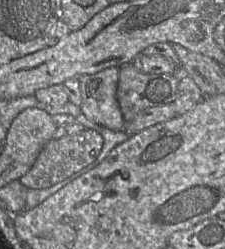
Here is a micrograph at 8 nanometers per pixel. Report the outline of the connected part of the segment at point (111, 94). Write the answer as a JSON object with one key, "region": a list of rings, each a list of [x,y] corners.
{"region":[[[109,67],[79,77],[81,112],[92,122],[113,131],[123,131],[125,119],[117,100],[120,67]]]}

